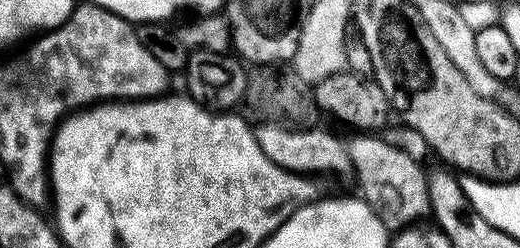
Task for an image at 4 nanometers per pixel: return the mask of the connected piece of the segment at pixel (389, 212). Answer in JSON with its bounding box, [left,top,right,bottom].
[346,132,431,232]

